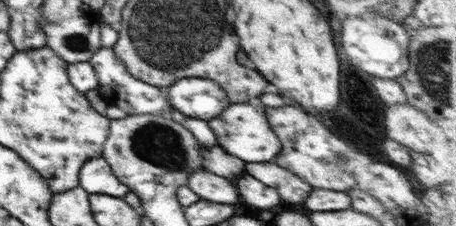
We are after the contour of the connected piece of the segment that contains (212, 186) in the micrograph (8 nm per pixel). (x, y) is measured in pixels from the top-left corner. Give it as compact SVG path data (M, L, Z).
M194 170L194 174L190 174L190 178L188 178L187 186L200 198L210 200L210 202L236 204L240 200L234 184L230 184L226 178L220 178L206 170Z

